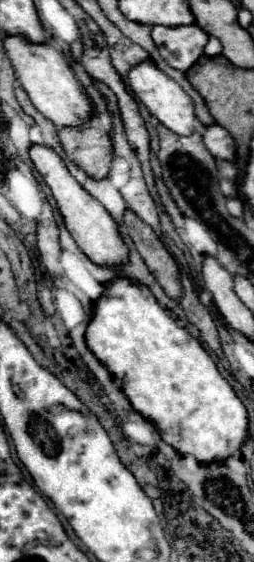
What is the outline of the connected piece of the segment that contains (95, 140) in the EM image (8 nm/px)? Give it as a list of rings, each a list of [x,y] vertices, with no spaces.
[[[96,117],[82,129],[64,127],[58,129],[58,139],[68,159],[76,163],[88,177],[106,177],[108,163],[112,157],[112,143],[108,133],[98,127]]]

